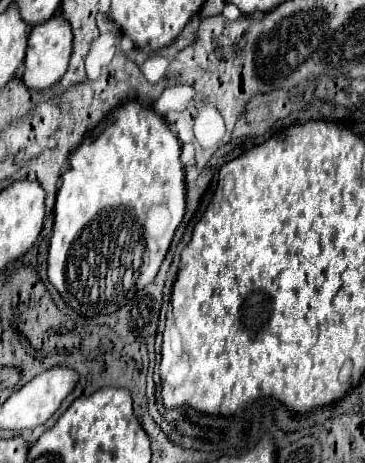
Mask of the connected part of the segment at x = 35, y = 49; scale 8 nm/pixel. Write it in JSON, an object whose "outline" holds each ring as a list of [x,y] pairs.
{"outline":[[[54,16],[48,22],[34,26],[30,32],[30,40],[28,40],[28,52],[26,52],[26,60],[24,60],[24,84],[30,90],[46,90],[52,88],[54,84],[60,82],[60,78],[66,74],[68,68],[68,60],[72,54],[72,32],[68,22],[64,22],[62,16]]]}

